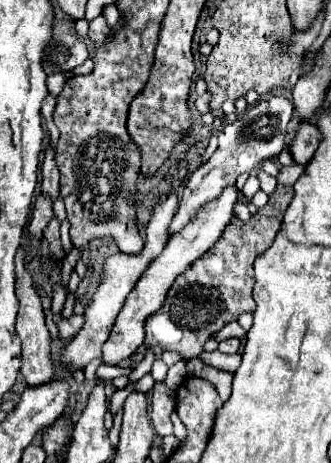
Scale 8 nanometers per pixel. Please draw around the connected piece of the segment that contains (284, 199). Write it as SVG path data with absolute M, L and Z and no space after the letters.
M277 185L275 193L269 197L269 203L247 223L237 219L235 223L227 225L221 239L175 279L163 307L147 319L145 343L159 345L167 351L177 351L185 359L191 359L203 353L203 343L223 325L237 321L241 313L255 311L253 261L273 245L281 227L281 217L285 215L291 199L293 187Z

